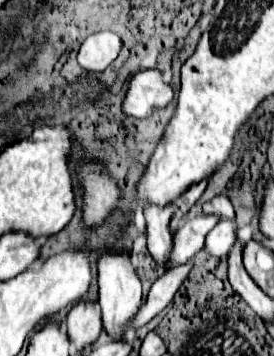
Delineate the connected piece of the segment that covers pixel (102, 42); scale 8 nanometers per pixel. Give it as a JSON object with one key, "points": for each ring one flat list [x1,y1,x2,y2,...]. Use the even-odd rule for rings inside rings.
{"points":[[98,32,88,36,78,52,78,64,88,72,102,72,114,62,122,40,114,32]]}

